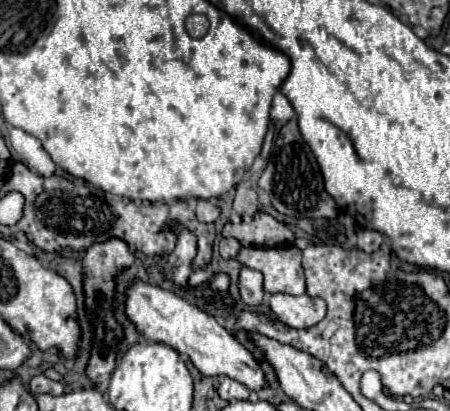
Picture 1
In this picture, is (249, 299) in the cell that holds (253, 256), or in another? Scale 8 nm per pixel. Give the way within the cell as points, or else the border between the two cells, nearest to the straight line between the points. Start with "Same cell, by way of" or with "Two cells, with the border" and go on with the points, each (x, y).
Two cells, with the border (243, 266), (249, 267), (250, 269), (258, 270), (260, 273), (262, 273), (263, 290), (267, 296)

